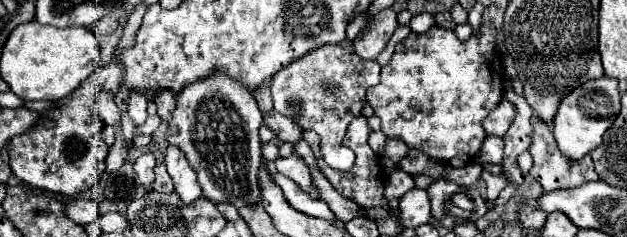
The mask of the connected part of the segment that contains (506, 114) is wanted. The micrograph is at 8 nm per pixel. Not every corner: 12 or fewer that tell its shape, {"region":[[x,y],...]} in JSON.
{"region":[[507,100],[483,120],[487,134],[505,136],[515,106]]}

